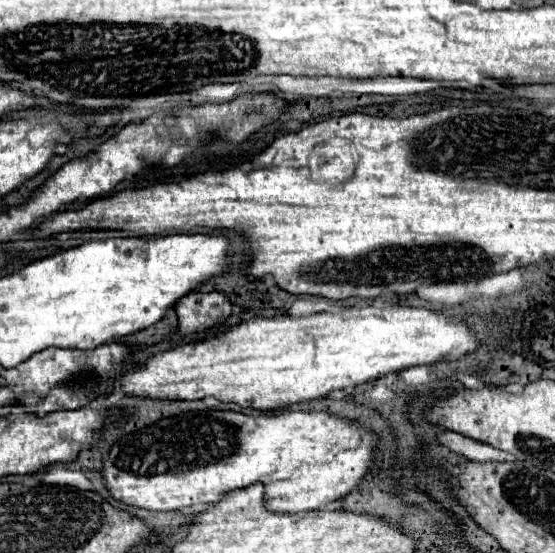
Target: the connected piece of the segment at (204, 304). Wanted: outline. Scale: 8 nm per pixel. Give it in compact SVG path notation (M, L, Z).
M191 292L177 300L175 312L179 316L179 332L187 336L223 322L231 314L231 302L221 292Z

